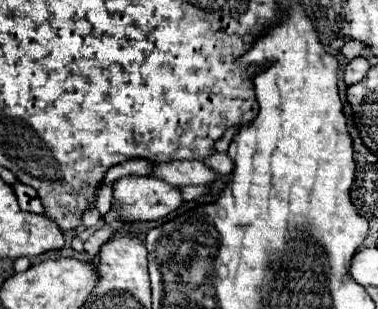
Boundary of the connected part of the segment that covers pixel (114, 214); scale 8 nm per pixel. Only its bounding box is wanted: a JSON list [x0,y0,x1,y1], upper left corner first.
[104,175,182,223]

